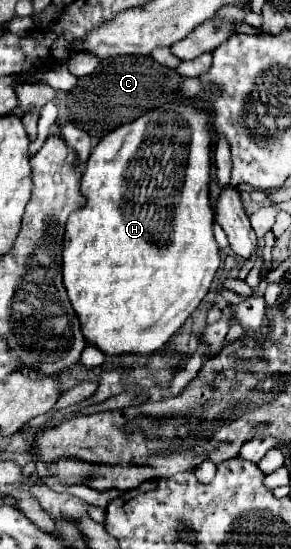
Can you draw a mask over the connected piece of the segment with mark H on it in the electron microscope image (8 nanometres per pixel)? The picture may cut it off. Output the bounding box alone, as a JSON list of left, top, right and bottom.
[63,100,221,354]

